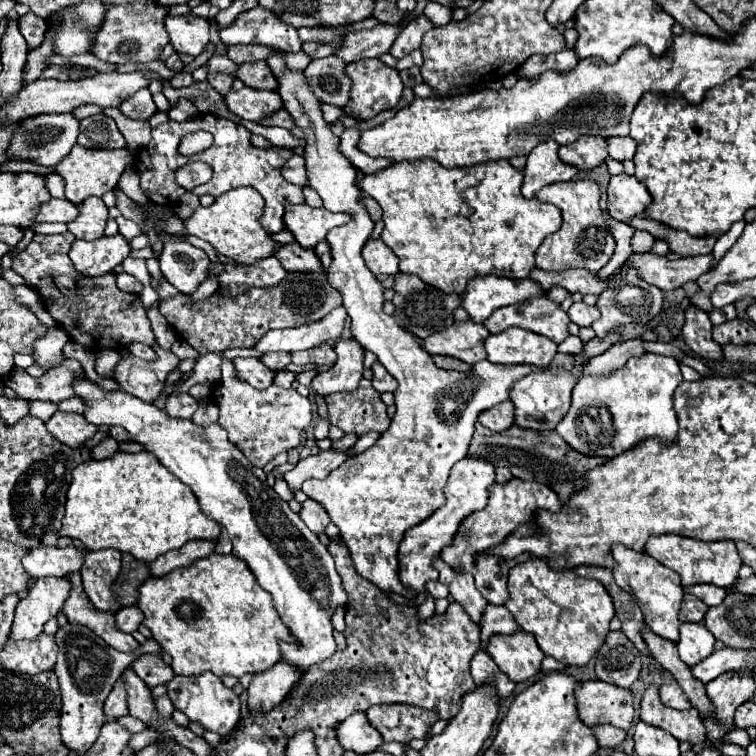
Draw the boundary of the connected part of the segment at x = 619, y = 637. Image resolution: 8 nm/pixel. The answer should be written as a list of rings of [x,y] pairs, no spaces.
[[[611,631],[595,657],[595,673],[599,681],[631,687],[641,671],[641,653],[623,631]]]

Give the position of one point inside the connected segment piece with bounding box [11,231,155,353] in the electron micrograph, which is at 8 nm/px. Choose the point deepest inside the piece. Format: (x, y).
(95, 313)

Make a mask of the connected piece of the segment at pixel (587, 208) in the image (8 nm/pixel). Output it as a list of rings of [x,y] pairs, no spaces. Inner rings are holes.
[[[567,181],[567,183],[555,183],[547,185],[535,195],[539,201],[553,203],[563,213],[563,225],[557,233],[549,235],[537,249],[535,259],[537,267],[545,271],[569,271],[569,269],[587,269],[597,273],[613,255],[615,239],[609,233],[599,207],[599,187],[595,181]]]

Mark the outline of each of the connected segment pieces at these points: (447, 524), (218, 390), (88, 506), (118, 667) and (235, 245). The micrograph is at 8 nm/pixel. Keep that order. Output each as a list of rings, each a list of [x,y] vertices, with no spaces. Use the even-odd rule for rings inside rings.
[[[465,457],[451,469],[449,481],[443,489],[447,503],[441,509],[437,509],[423,523],[411,527],[399,545],[399,579],[407,589],[421,595],[421,593],[425,593],[425,585],[429,581],[437,581],[437,571],[433,569],[431,559],[435,555],[439,555],[441,549],[453,541],[453,535],[463,517],[467,517],[469,513],[479,511],[487,505],[487,497],[489,497],[487,489],[489,489],[489,485],[493,485],[493,481],[495,481],[495,467],[483,459]]]
[[[223,361],[221,371],[221,381],[211,389],[211,397],[219,405],[219,423],[227,429],[229,441],[235,443],[255,467],[267,465],[277,453],[289,451],[301,443],[303,431],[313,421],[309,397],[299,395],[295,389],[283,389],[277,385],[263,391],[249,387],[249,383],[237,379],[231,361]]]
[[[117,451],[109,459],[91,459],[73,469],[73,481],[67,491],[65,517],[59,535],[79,539],[89,551],[119,549],[141,561],[155,561],[159,555],[179,549],[191,539],[215,539],[219,537],[219,531],[219,525],[203,515],[193,491],[189,491],[189,487],[185,487],[185,483],[181,483],[173,473],[165,471],[165,467],[161,467],[161,463],[157,463],[149,451]]]
[[[67,623],[59,627],[59,631],[55,633],[55,641],[59,653],[53,671],[61,687],[61,735],[69,749],[83,755],[99,737],[99,729],[103,727],[103,703],[121,673],[137,659],[137,655],[163,653],[163,649],[155,639],[149,639],[139,651],[125,655],[109,647],[99,635],[93,635],[93,631],[77,623]]]
[[[241,187],[217,197],[215,203],[209,207],[197,207],[193,217],[185,221],[185,229],[189,235],[197,235],[209,241],[219,255],[231,257],[241,265],[253,265],[273,255],[281,247],[277,241],[271,239],[271,233],[261,227],[259,221],[261,211],[263,211],[261,195],[251,187]]]

